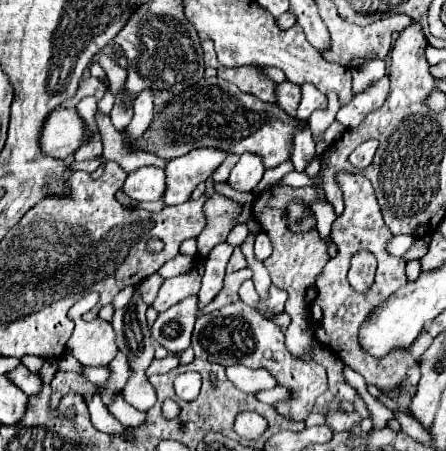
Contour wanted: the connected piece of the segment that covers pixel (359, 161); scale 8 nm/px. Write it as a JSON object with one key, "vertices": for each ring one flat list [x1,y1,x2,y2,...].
{"vertices":[[365,141,361,147,357,147,357,149,351,153,349,161,351,161,357,169,365,169,365,167,373,161,375,151,377,151,377,141]]}

